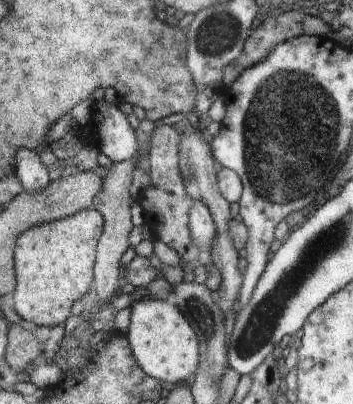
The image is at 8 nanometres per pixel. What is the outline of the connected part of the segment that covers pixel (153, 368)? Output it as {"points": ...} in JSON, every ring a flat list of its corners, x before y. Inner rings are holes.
{"points":[[145,297,131,305,130,324,126,333,130,348,146,374,167,383,189,383,201,364,198,336,187,317,167,300]]}

